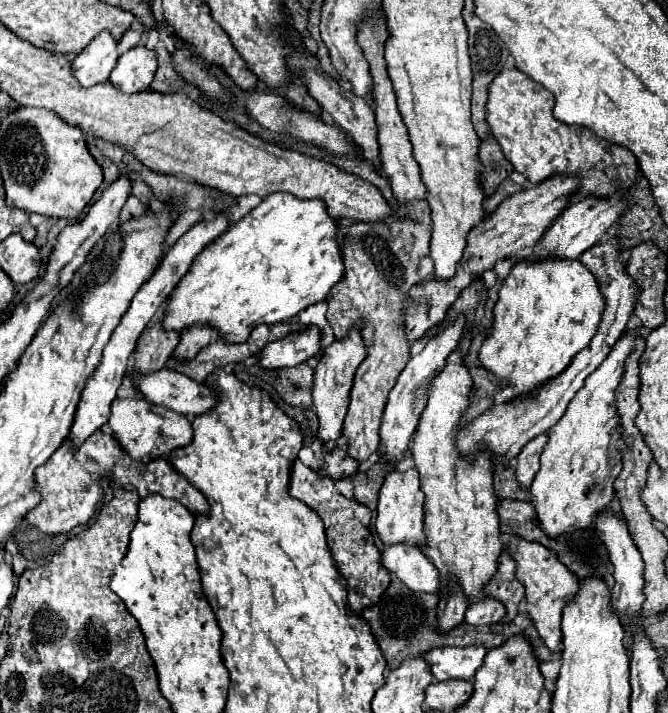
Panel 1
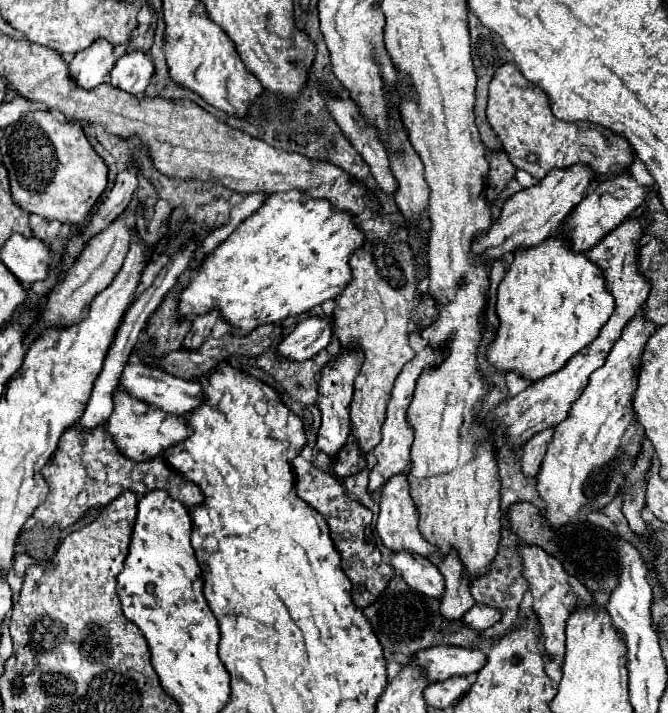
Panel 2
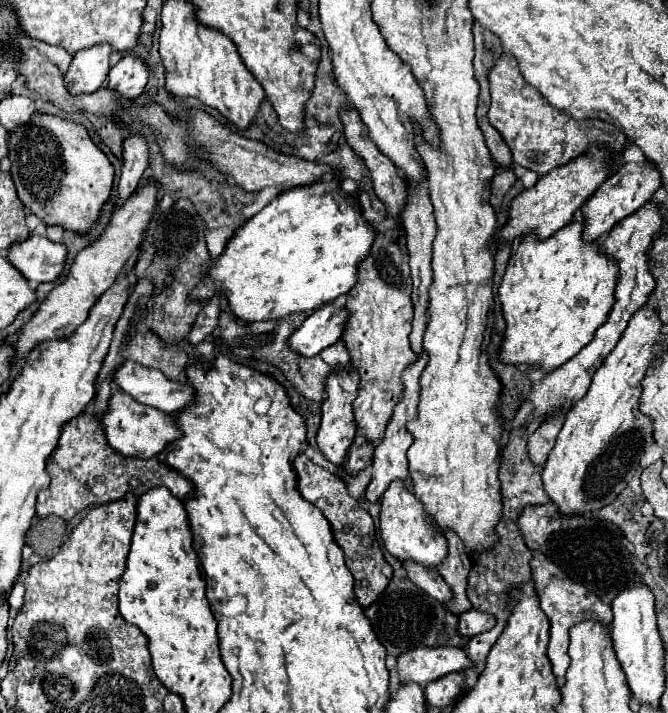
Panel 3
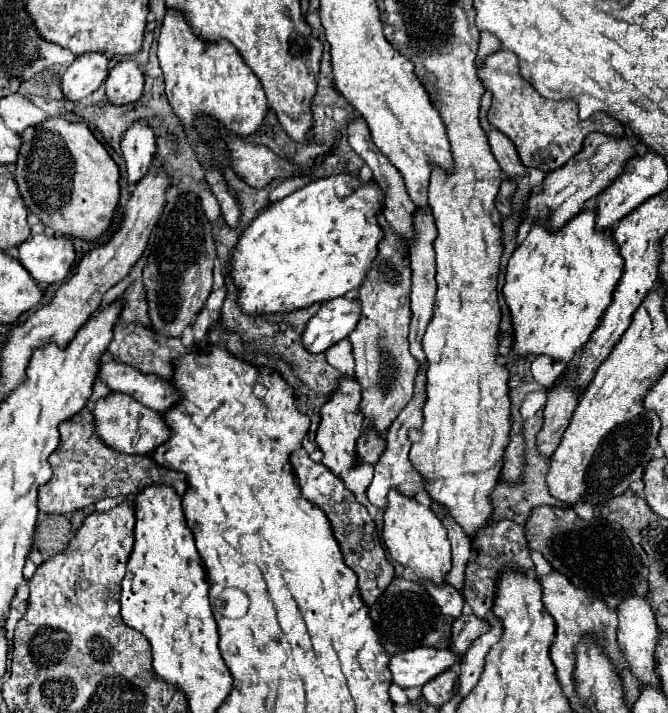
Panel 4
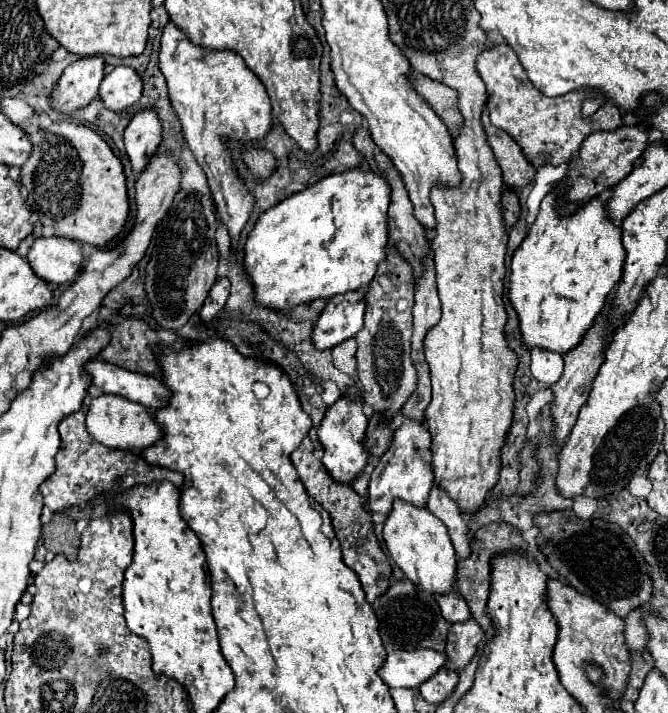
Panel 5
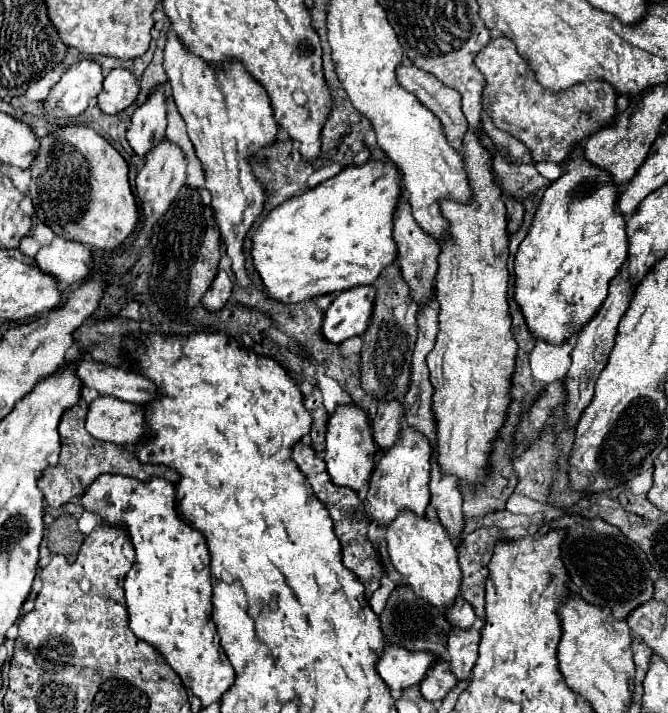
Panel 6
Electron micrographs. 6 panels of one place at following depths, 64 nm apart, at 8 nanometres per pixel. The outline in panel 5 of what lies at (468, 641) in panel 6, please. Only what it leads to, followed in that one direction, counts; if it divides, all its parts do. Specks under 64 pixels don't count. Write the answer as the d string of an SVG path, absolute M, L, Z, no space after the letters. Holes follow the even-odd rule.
M468 620L464 624L454 624L450 628L448 642L446 642L446 656L458 672L472 662L478 644L482 640L484 640L484 632L474 620Z

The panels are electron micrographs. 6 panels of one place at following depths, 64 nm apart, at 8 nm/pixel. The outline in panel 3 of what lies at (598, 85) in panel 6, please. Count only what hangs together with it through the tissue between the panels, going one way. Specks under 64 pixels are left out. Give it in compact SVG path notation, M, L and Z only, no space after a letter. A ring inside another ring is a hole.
M502 54L490 68L488 82L492 92L488 120L510 146L516 164L530 168L538 174L546 174L554 166L562 166L572 158L584 154L590 144L606 146L606 150L612 150L614 154L620 154L624 150L626 134L612 124L598 118L578 122L568 112L558 110L548 100L544 100L540 92L520 76L518 62L514 56Z

